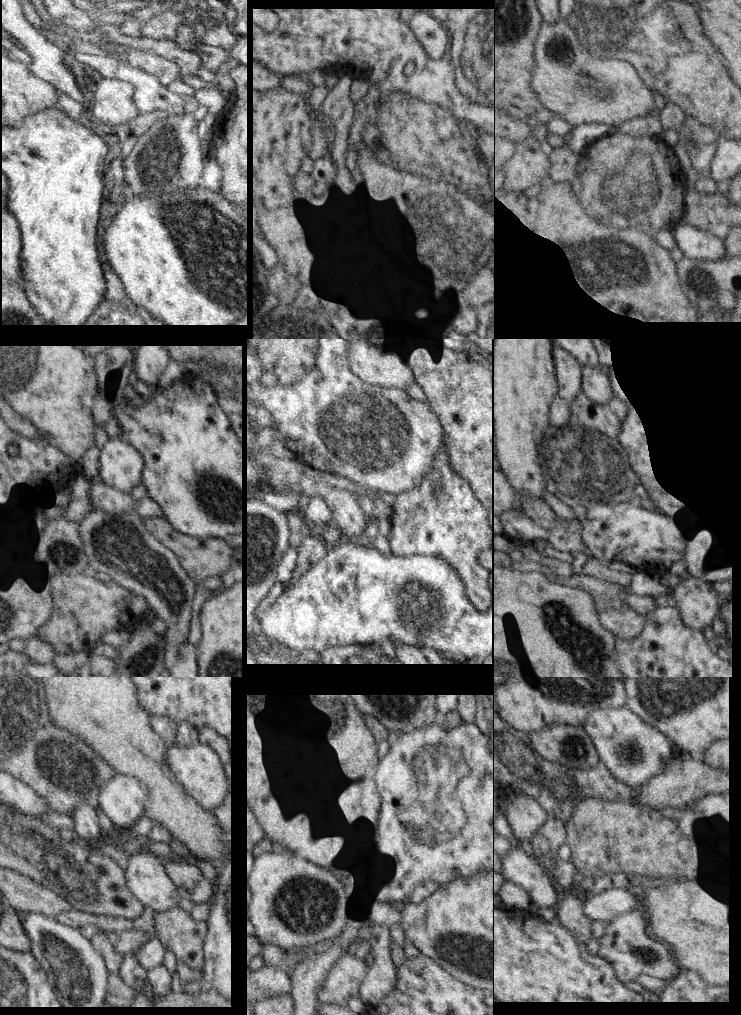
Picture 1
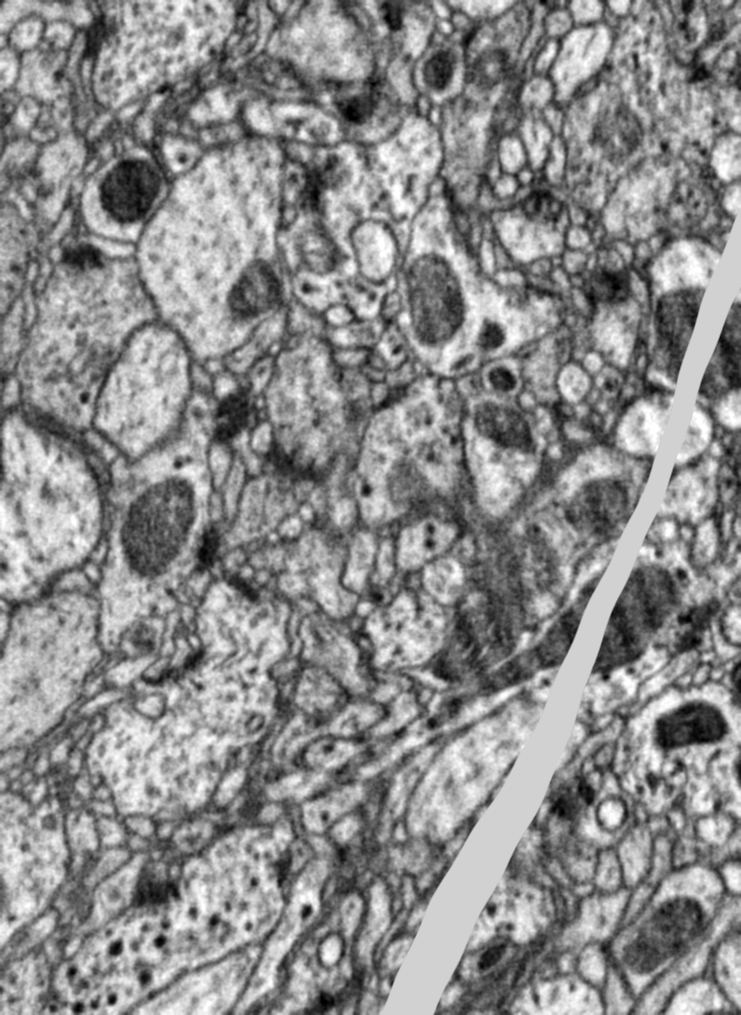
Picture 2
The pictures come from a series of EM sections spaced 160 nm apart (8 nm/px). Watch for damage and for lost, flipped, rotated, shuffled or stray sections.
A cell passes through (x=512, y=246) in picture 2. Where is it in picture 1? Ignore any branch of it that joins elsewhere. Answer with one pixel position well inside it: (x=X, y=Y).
(x=77, y=974)

